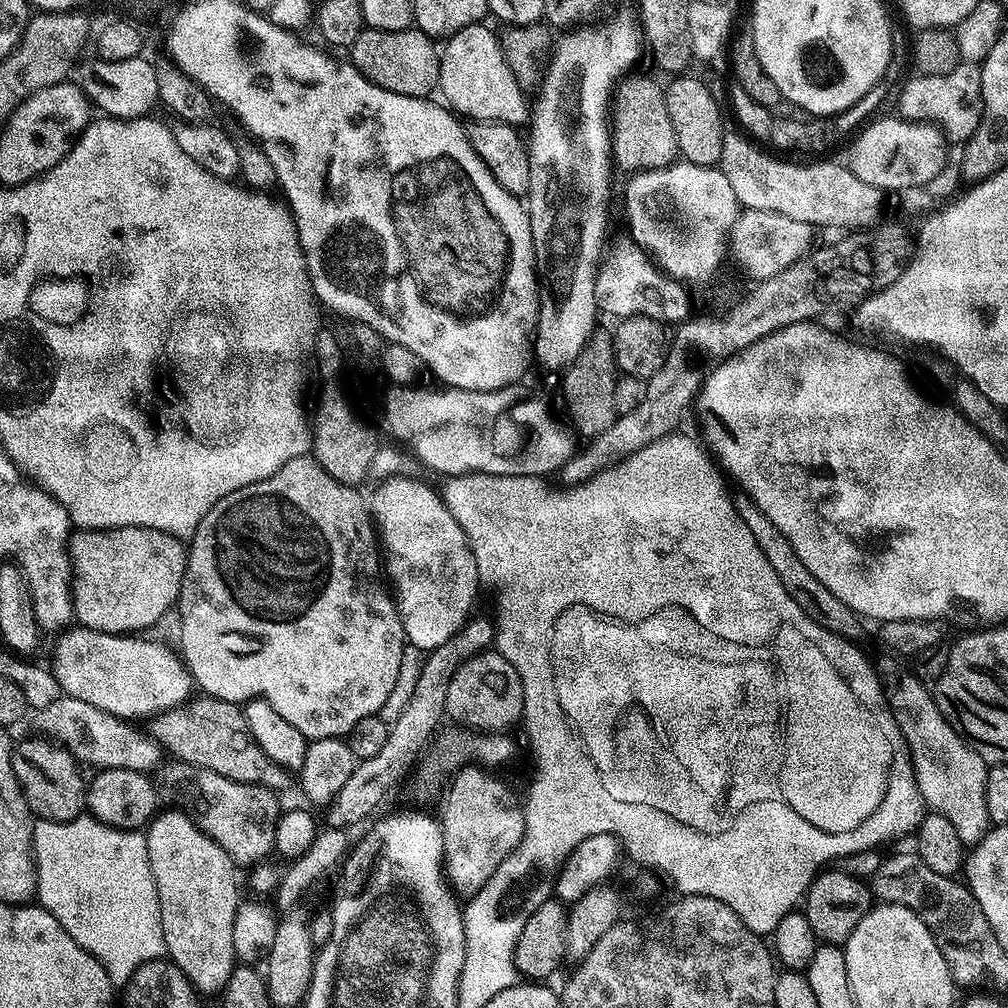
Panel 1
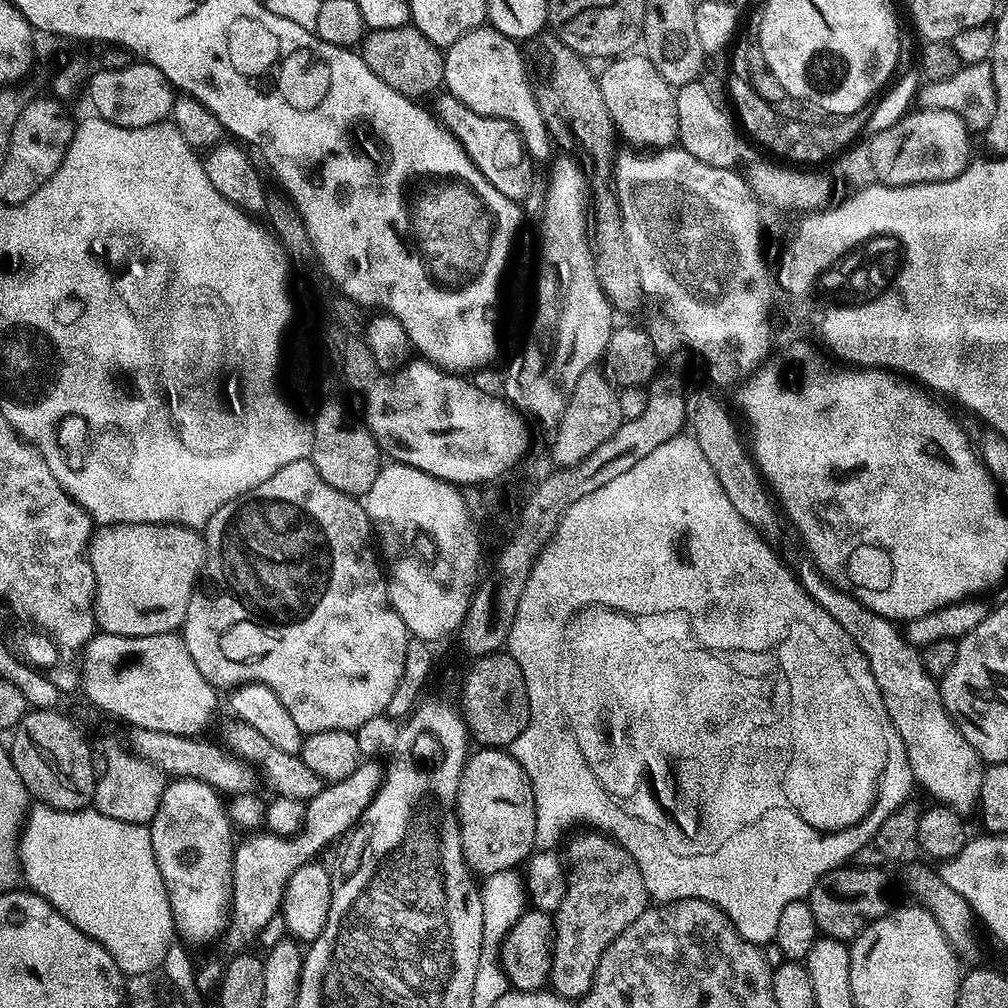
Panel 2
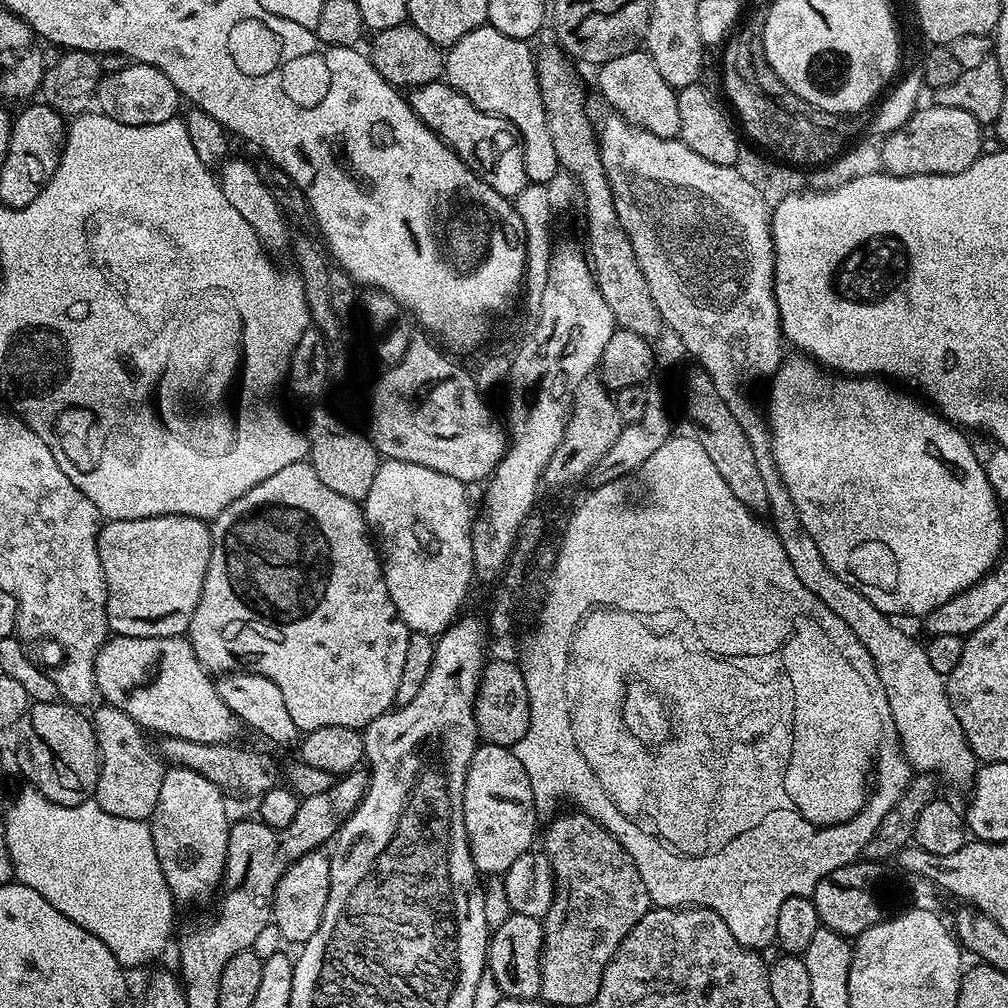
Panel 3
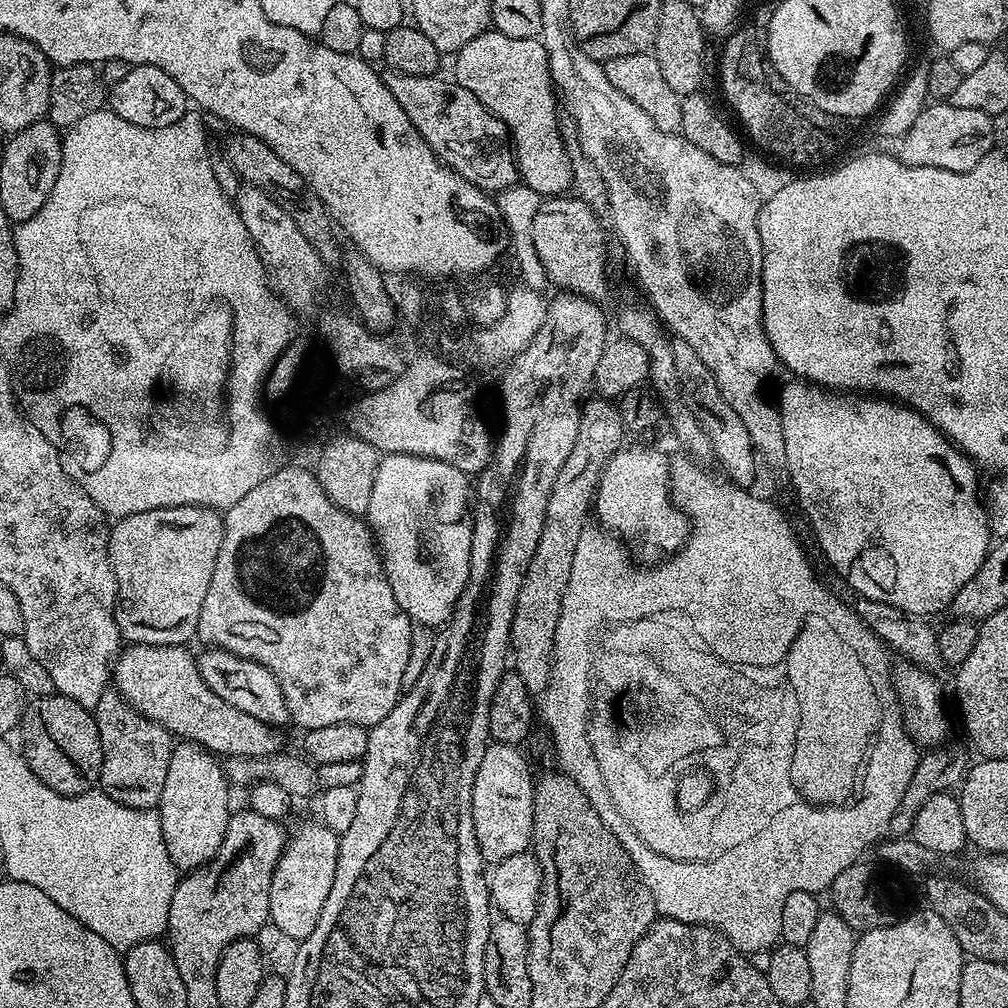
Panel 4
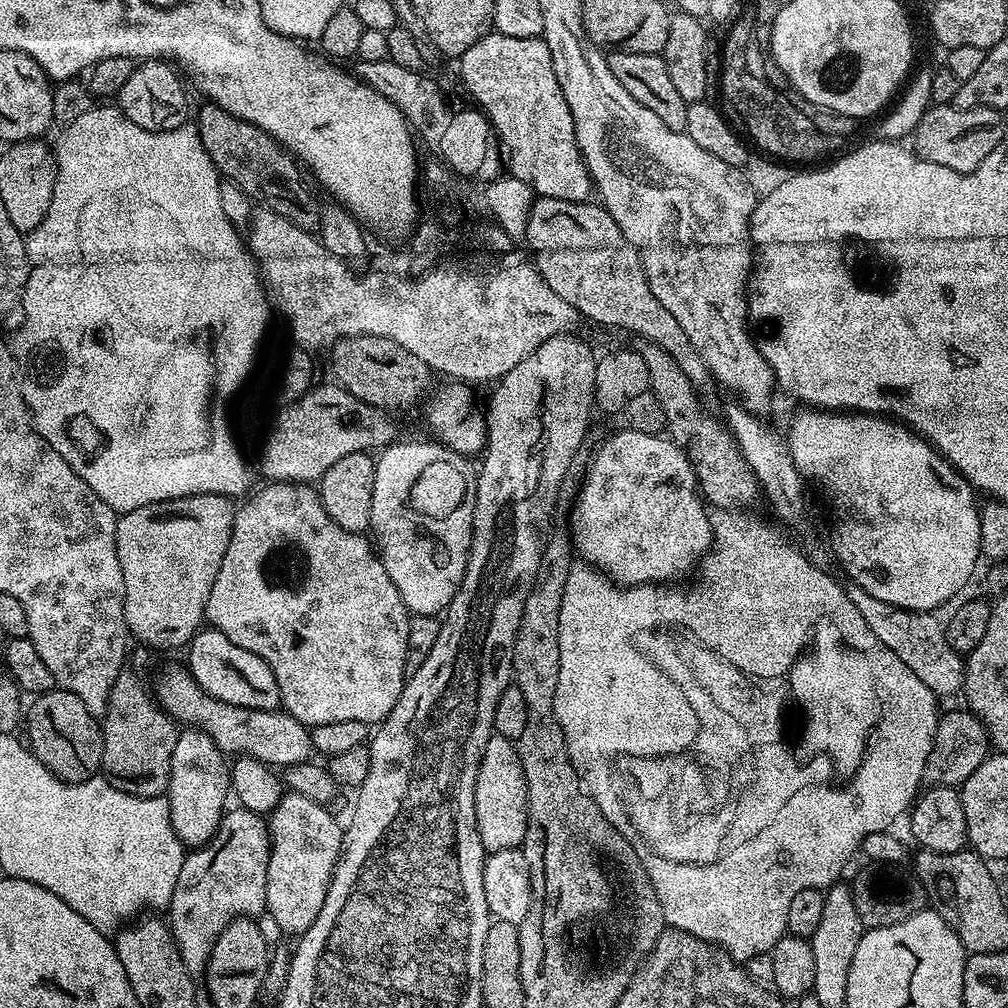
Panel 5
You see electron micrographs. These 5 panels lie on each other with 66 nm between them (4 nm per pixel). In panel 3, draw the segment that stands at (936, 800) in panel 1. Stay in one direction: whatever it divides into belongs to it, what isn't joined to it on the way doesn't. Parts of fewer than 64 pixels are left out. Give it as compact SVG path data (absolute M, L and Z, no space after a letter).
M795 516L789 520L792 531L789 534L781 533L779 537L790 564L794 566L794 572L801 576L802 586L806 586L810 594L822 598L822 602L826 602L826 606L830 606L830 610L834 610L834 614L838 614L838 618L842 618L842 622L854 630L858 642L862 642L870 658L874 658L880 691L886 694L886 702L890 702L890 714L894 718L896 733L909 765L917 773L931 774L956 788L963 784L964 787L971 785L976 778L978 761L962 730L962 722L954 718L945 677L940 676L934 666L930 666L927 647L923 643L919 644L914 637L907 636L896 625L899 623L878 610L874 602L870 602L860 592L855 592L846 582L842 582L842 578L833 574L810 534L806 534L802 520Z

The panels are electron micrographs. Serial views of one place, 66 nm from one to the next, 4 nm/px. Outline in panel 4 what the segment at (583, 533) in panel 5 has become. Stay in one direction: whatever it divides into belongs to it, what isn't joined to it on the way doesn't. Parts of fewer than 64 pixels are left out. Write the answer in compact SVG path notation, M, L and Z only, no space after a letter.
M621 447L604 467L600 484L596 487L594 516L601 520L599 523L609 533L631 545L634 552L636 547L637 557L645 556L648 559L645 561L656 562L665 554L680 551L680 547L688 541L690 525L683 510L672 501L669 457L664 457L656 448L628 447Z

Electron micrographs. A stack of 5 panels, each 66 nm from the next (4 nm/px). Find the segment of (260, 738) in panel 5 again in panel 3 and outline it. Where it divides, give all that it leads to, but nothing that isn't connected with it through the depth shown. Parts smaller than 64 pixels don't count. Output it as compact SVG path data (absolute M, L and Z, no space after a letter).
M113 635L96 653L96 690L103 703L113 704L118 710L130 714L141 728L149 733L160 732L161 737L173 736L203 744L231 744L242 729L242 721L228 709L218 694L216 680L198 662L192 641L184 636L130 638Z

